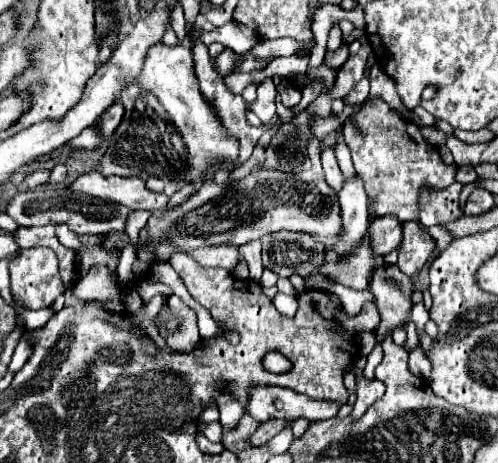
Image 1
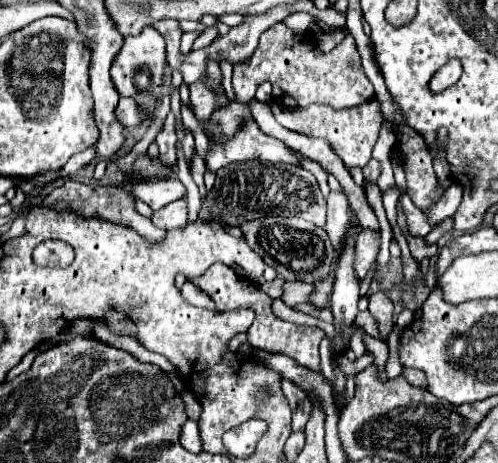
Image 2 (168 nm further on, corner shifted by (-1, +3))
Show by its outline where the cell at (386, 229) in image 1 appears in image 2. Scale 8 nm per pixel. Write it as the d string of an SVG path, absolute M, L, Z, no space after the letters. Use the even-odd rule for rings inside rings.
M363 229L357 235L357 243L353 243L355 249L355 259L353 259L353 269L357 271L357 279L361 281L371 267L373 259L379 253L379 231L369 231Z

